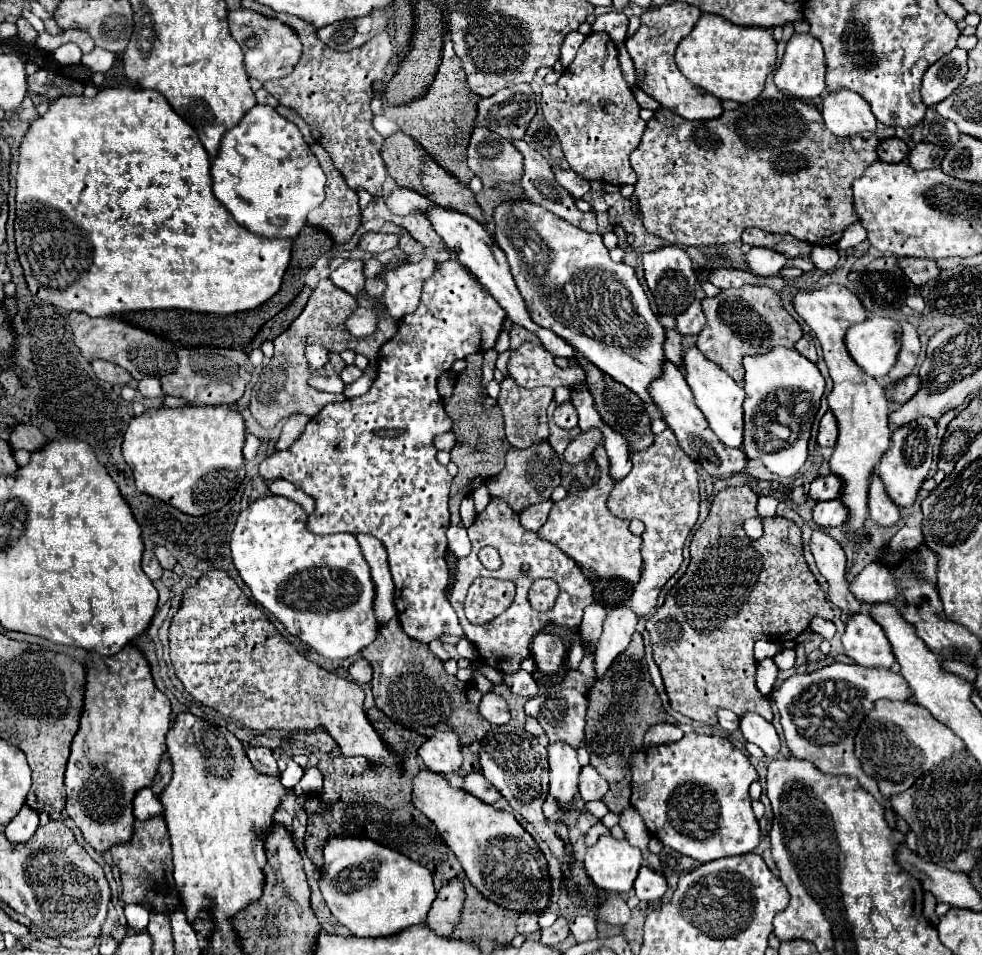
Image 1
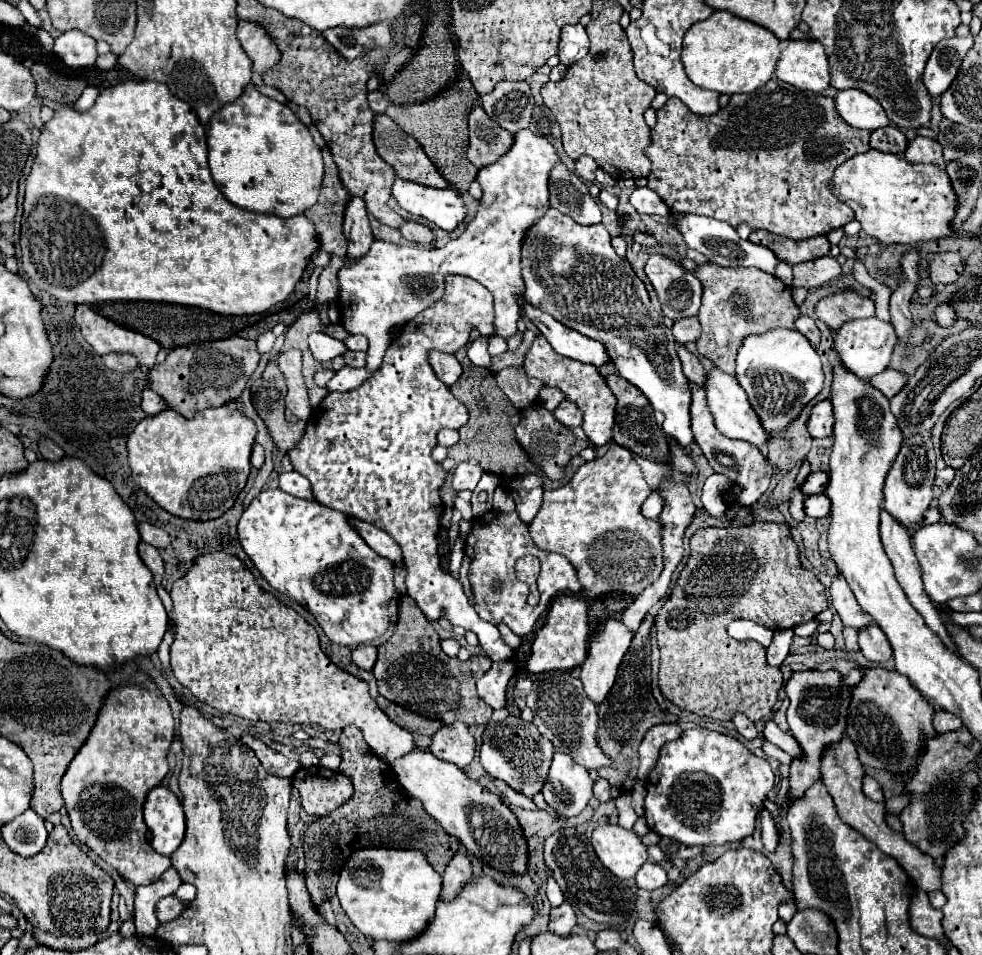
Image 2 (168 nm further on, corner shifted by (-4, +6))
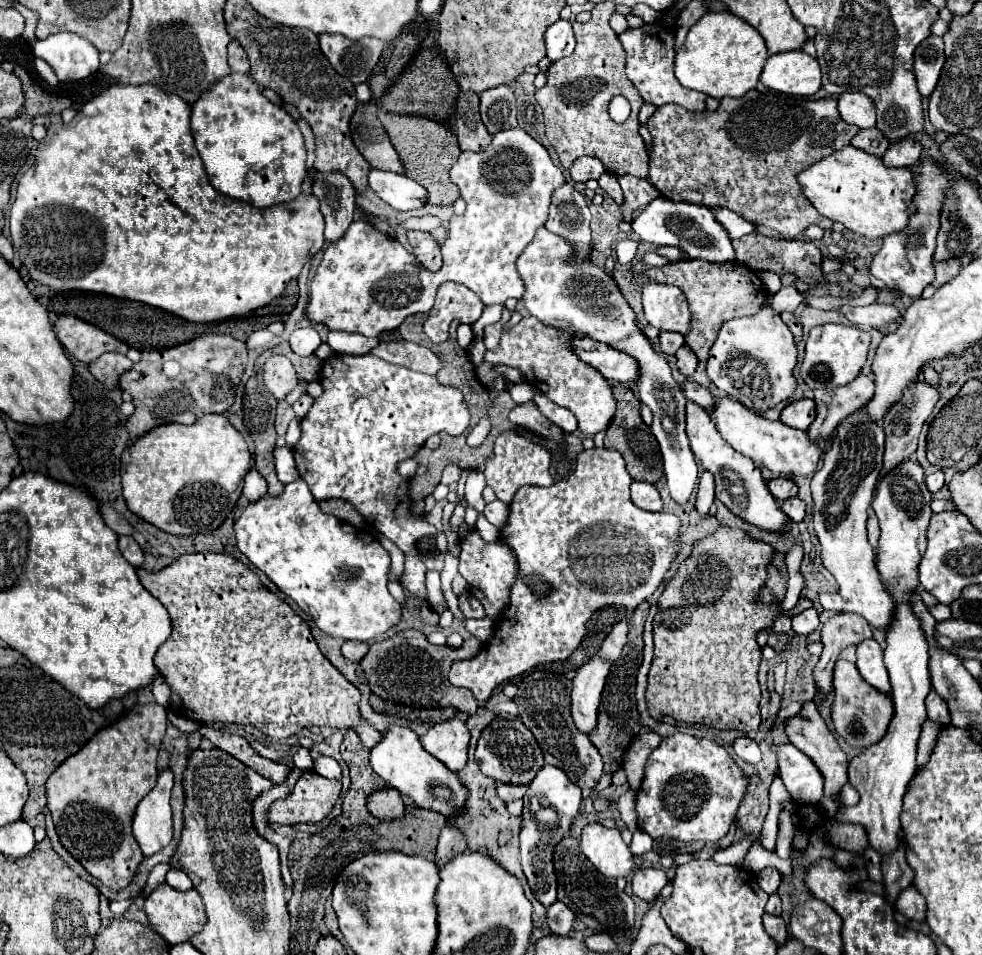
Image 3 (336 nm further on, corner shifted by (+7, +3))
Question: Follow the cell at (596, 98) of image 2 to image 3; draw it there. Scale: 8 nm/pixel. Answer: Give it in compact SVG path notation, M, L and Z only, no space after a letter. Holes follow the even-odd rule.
M604 1L592 9L592 19L588 23L572 23L576 49L570 57L558 59L548 67L548 81L542 89L536 89L536 101L544 113L546 137L556 149L564 169L570 169L574 159L590 155L602 159L606 169L614 175L646 177L648 155L644 139L638 133L638 111L644 101L624 73L626 53L610 27L610 15L614 11L616 3ZM616 95L628 97L632 105L632 113L624 123L614 123L608 115L608 103Z

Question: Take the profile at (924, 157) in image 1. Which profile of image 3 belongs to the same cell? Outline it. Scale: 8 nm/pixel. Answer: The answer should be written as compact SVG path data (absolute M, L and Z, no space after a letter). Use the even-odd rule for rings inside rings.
M910 137L902 141L890 143L886 155L882 155L882 163L886 167L912 167L922 155L922 145Z

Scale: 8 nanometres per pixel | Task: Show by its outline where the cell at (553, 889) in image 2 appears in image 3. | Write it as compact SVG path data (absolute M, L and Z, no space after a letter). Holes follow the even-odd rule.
M544 765L540 773L528 785L524 795L524 809L522 809L522 829L520 829L520 855L522 855L522 869L528 879L530 889L534 891L536 899L550 907L556 901L556 873L552 867L552 851L560 839L570 831L572 821L576 819L582 803L580 787L576 787L564 771L558 771L552 765Z

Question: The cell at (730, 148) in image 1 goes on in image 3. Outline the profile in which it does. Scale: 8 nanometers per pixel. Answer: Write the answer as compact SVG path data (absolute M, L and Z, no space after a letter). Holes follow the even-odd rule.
M748 91L740 99L724 97L716 111L694 113L684 111L684 107L676 103L656 107L648 121L648 129L654 137L648 181L654 183L654 187L668 199L690 201L708 207L720 205L746 217L756 227L764 225L776 229L784 237L798 237L810 223L830 229L832 221L822 217L812 207L812 203L808 203L796 181L796 173L820 161L822 157L828 157L836 149L850 145L850 139L860 131L850 123L844 123L836 103L838 103L836 97L804 99L804 97L786 97L780 93Z

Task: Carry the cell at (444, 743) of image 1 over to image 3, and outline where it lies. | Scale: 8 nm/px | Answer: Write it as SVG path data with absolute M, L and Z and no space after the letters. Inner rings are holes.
M458 717L432 725L424 737L420 737L424 749L440 759L450 771L458 773L468 759L470 731Z

